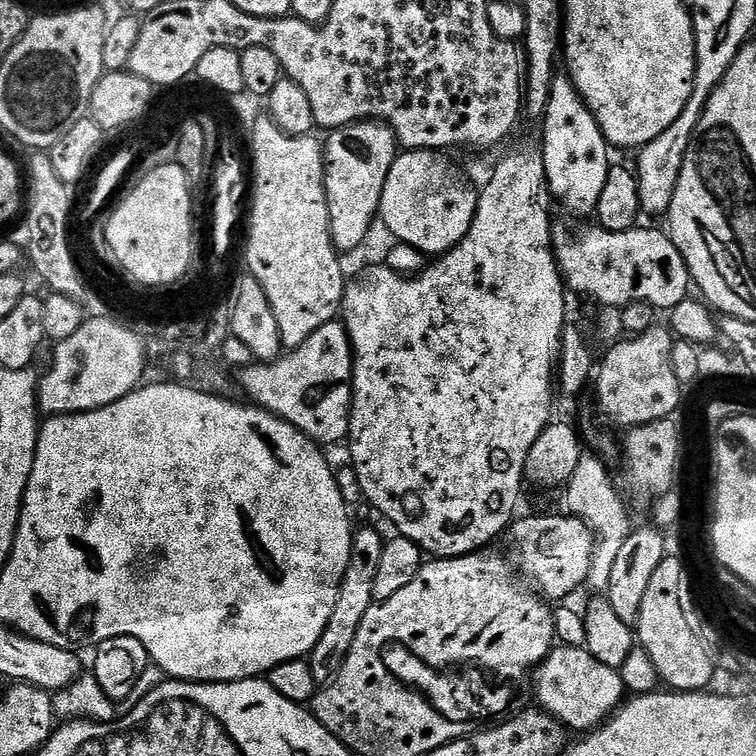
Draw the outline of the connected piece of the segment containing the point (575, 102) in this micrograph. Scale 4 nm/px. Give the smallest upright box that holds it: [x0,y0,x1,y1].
[542,75,610,217]

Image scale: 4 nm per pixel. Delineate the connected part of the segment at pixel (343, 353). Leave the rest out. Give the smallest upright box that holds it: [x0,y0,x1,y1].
[238,319,352,444]

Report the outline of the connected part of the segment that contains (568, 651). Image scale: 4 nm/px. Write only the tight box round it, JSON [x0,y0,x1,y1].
[534,646,626,734]

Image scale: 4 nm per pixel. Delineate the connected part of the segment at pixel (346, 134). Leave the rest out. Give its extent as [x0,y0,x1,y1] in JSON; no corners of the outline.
[323,122,398,252]

